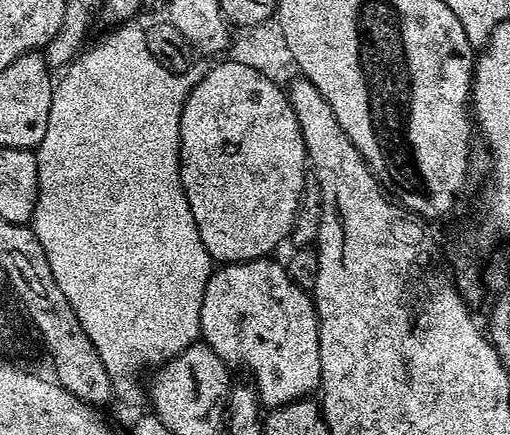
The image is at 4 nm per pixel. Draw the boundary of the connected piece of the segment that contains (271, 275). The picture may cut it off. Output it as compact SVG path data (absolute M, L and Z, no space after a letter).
M276 258L247 260L241 264L226 264L217 267L213 271L212 276L206 282L206 294L202 298L200 335L203 343L207 344L210 350L214 350L214 354L218 354L218 358L222 358L222 362L228 365L229 369L245 368L256 379L252 379L254 387L259 396L259 402L265 409L281 408L287 404L293 404L296 400L311 397L320 387L320 371L322 370L322 362L320 361L320 320L316 317L316 306L313 297L302 286L298 286L294 282L294 278L290 278L287 267L281 261L279 264Z

